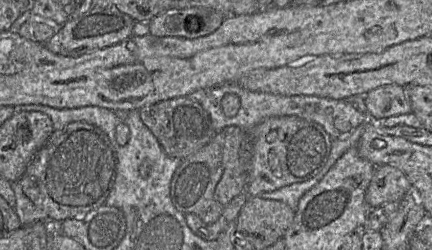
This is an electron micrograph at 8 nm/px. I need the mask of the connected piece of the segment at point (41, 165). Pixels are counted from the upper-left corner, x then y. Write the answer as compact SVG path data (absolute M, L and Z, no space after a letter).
M77 121L55 130L36 152L19 182L25 195L53 221L80 217L105 204L117 174L117 157L106 133Z

